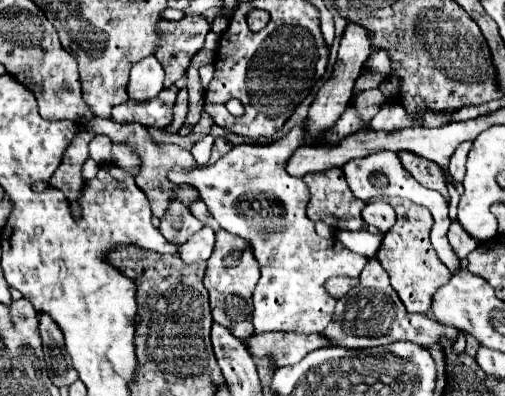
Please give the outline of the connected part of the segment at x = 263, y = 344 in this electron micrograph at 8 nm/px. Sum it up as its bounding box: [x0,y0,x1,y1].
[244,332,330,366]

